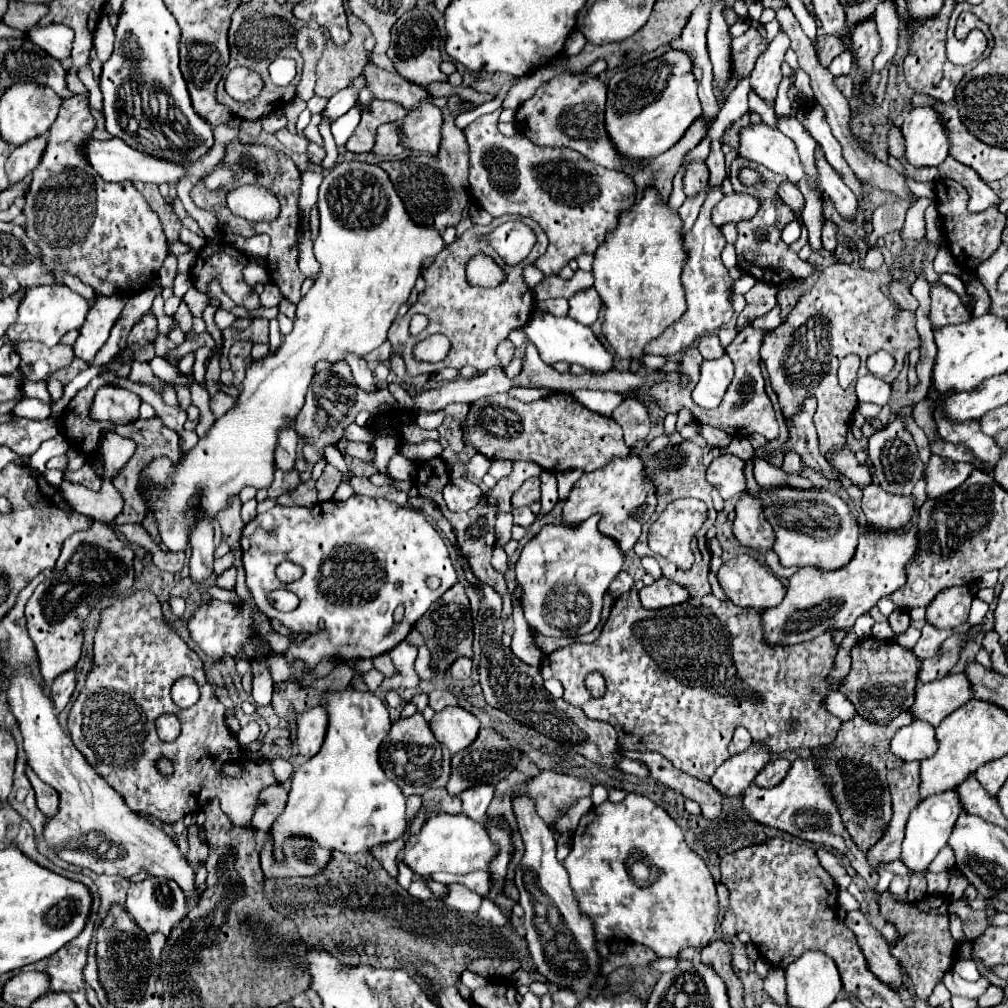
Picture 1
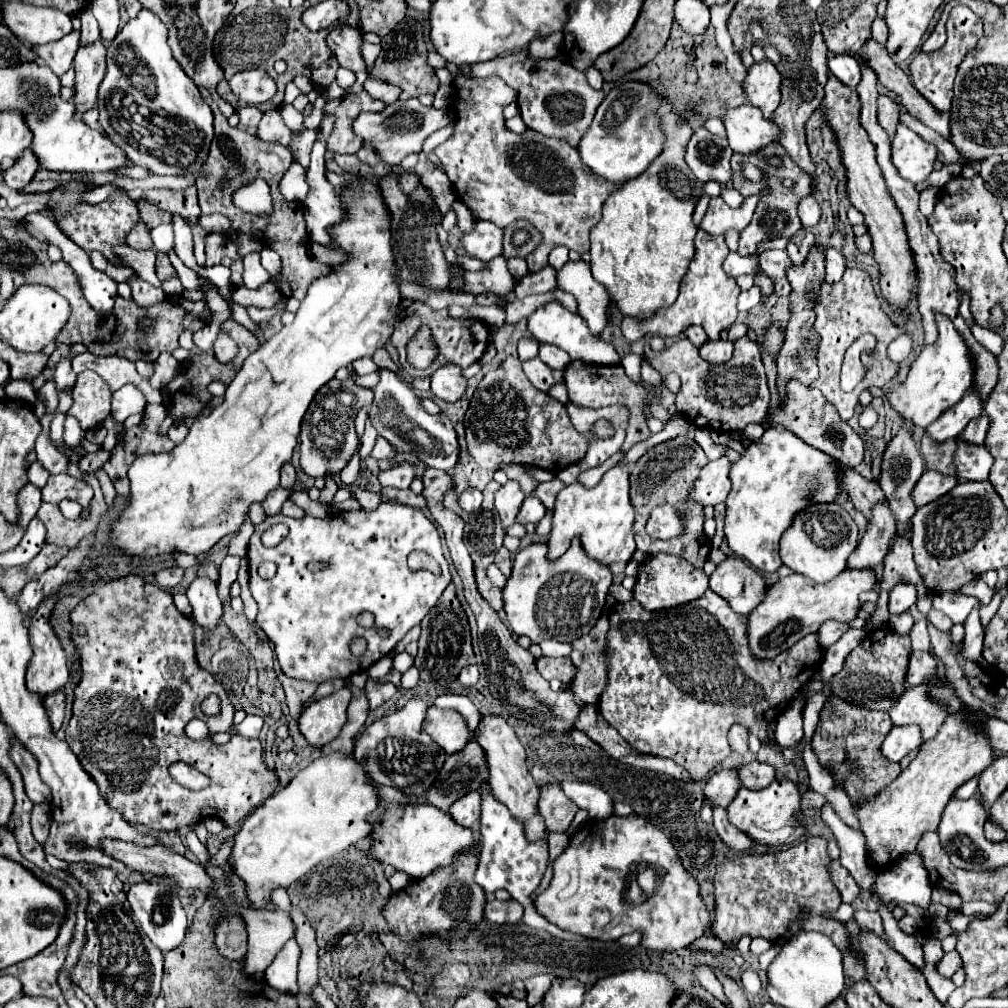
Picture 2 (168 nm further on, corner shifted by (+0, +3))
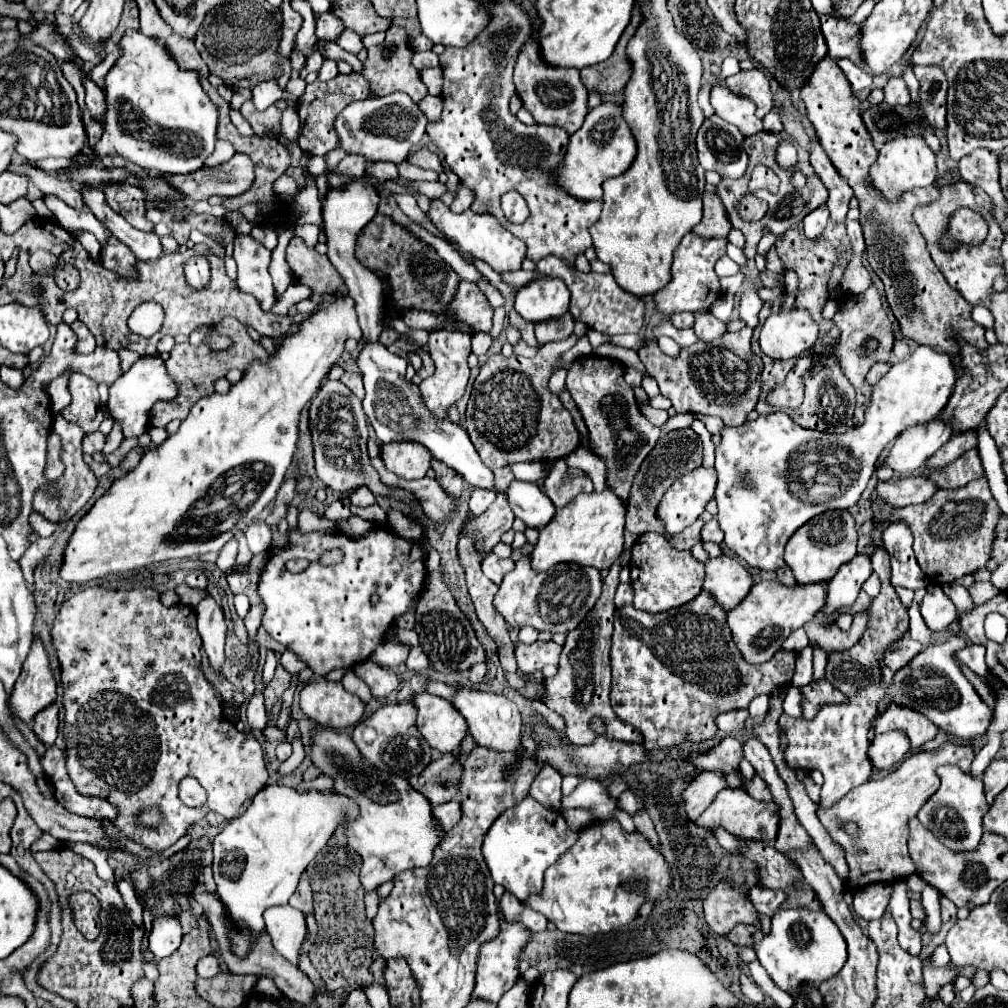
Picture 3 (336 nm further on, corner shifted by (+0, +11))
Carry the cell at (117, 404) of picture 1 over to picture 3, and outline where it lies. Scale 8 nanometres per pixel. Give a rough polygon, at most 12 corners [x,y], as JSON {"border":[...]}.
{"border":[[160,355],[140,357],[114,385],[108,409],[124,437],[146,431],[176,385]]}

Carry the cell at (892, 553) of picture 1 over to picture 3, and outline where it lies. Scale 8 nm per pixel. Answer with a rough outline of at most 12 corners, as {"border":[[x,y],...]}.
{"border":[[828,583],[752,585],[728,625],[768,661],[824,607]]}

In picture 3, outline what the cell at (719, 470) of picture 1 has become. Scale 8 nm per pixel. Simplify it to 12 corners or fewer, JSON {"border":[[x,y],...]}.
{"border":[[716,469],[682,475],[658,515],[670,535],[692,525],[716,491]]}

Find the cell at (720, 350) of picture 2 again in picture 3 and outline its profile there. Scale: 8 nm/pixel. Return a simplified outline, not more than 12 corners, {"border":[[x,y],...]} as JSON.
{"border":[[696,315],[694,331],[700,341],[714,341],[726,325],[714,315]]}

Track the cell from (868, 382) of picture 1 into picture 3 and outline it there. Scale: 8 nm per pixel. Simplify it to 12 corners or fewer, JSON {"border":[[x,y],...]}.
{"border":[[918,347],[844,435],[786,413],[724,427],[724,543],[776,571],[814,515],[852,507],[880,451],[948,403],[956,365]]}

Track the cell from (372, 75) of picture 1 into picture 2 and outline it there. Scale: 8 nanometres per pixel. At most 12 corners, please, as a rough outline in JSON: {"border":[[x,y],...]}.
{"border":[[334,27],[326,45],[340,67],[366,71],[360,55],[360,31]]}

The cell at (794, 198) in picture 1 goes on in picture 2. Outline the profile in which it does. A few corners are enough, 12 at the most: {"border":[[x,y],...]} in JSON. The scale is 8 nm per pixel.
{"border":[[812,195],[800,201],[798,215],[804,227],[820,221],[820,205]]}

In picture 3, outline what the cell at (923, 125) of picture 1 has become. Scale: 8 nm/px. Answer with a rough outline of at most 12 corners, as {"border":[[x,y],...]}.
{"border":[[922,137],[884,143],[870,175],[896,199],[938,177]]}

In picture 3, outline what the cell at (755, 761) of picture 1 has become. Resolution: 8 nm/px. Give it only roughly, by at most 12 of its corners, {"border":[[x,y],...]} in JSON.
{"border":[[702,771],[684,791],[694,821],[726,789],[726,777]]}

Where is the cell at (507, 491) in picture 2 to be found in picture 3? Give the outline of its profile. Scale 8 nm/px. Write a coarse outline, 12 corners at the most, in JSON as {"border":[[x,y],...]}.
{"border":[[498,493],[468,533],[484,555],[512,529],[514,513],[506,493]]}

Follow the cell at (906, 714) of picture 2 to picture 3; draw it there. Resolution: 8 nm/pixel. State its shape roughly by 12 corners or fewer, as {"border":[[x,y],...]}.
{"border":[[892,703],[876,733],[904,729],[912,749],[940,731],[926,715]]}

